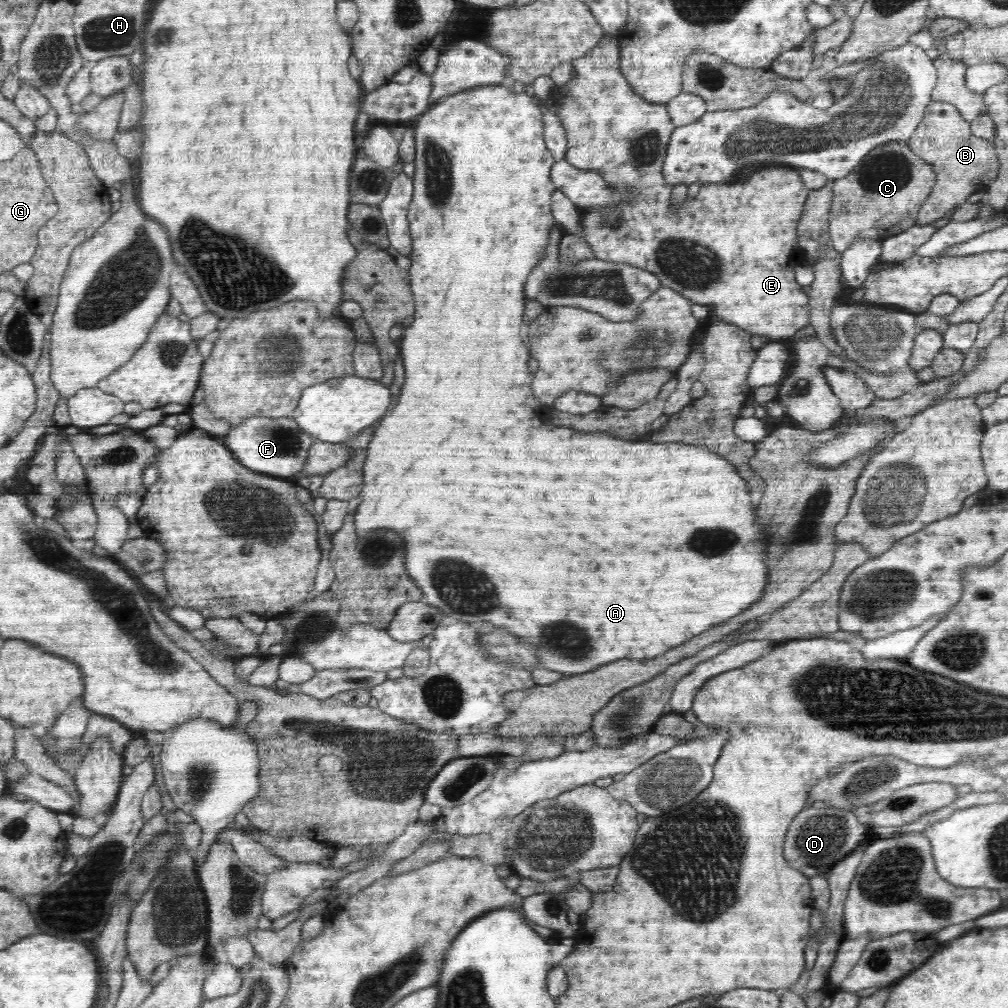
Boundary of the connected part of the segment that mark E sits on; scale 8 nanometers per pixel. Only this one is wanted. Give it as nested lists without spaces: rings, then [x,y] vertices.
[[[603,37],[588,54],[584,54],[584,56],[571,61],[574,76],[570,78],[564,86],[555,87],[551,95],[554,103],[560,103],[558,117],[566,131],[566,140],[568,141],[568,150],[566,150],[565,160],[580,170],[594,170],[600,173],[600,175],[604,177],[604,184],[610,185],[612,189],[618,189],[620,191],[624,189],[624,191],[628,191],[628,193],[632,195],[632,198],[630,198],[628,202],[612,204],[612,206],[594,208],[594,210],[583,212],[583,216],[580,218],[580,223],[582,223],[583,228],[583,238],[590,244],[596,259],[608,262],[626,263],[642,270],[647,270],[660,279],[662,286],[671,288],[671,290],[682,294],[685,298],[688,298],[688,301],[692,302],[692,304],[707,307],[712,306],[712,308],[714,308],[714,314],[716,314],[721,321],[736,325],[750,335],[765,336],[767,341],[777,343],[786,342],[786,344],[792,348],[792,362],[794,362],[794,368],[792,368],[790,377],[786,378],[786,380],[782,380],[780,392],[778,392],[778,401],[786,406],[785,417],[795,426],[803,428],[804,430],[813,430],[816,432],[818,430],[832,429],[840,421],[840,418],[843,418],[846,414],[846,410],[841,405],[840,399],[833,393],[831,386],[824,376],[823,371],[824,368],[827,367],[831,352],[817,337],[815,328],[811,323],[810,300],[808,299],[808,295],[802,291],[802,286],[800,286],[795,279],[795,269],[799,265],[806,264],[807,254],[802,252],[799,248],[797,229],[802,210],[804,210],[804,204],[811,190],[804,184],[796,168],[786,167],[785,165],[765,165],[764,167],[759,167],[758,170],[752,171],[752,174],[748,178],[739,178],[739,176],[737,176],[728,182],[720,182],[718,184],[710,184],[708,182],[708,184],[704,184],[700,187],[697,195],[691,201],[686,201],[687,199],[685,199],[682,204],[680,204],[680,208],[673,208],[673,206],[671,206],[671,192],[673,191],[673,186],[664,180],[662,165],[671,134],[675,129],[674,123],[672,123],[672,118],[670,118],[668,114],[665,103],[651,103],[635,93],[635,90],[628,84],[628,81],[621,73],[619,56],[620,47],[618,39]]]

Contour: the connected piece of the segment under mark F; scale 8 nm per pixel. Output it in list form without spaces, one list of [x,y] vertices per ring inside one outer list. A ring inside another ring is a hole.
[[[247,416],[240,424],[230,427],[227,434],[221,438],[233,457],[244,464],[246,468],[264,475],[291,479],[305,465],[308,451],[316,439],[302,430],[294,417],[262,417]]]

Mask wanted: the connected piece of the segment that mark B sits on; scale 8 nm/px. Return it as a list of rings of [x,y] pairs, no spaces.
[[[931,100],[922,122],[907,143],[912,152],[926,161],[936,173],[934,188],[917,216],[917,224],[920,226],[928,226],[954,208],[962,206],[970,194],[989,186],[999,171],[994,144],[972,134],[971,123],[964,120],[959,110],[949,102]]]

